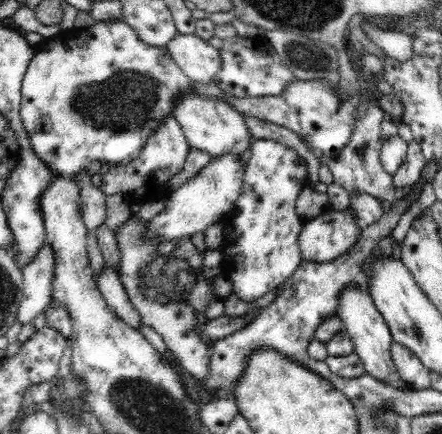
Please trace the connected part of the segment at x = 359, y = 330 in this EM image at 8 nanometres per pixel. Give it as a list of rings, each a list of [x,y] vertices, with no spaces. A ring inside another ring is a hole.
[[[355,281],[346,284],[340,290],[335,314],[340,318],[343,329],[349,335],[354,346],[354,352],[362,360],[366,373],[375,377],[378,381],[385,382],[387,385],[397,389],[405,389],[406,386],[398,380],[389,354],[392,341],[391,331],[388,329],[384,318],[380,315],[378,308],[374,305],[369,293],[363,288],[359,288]]]

